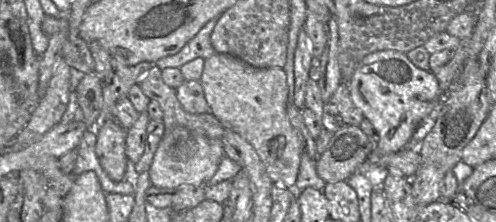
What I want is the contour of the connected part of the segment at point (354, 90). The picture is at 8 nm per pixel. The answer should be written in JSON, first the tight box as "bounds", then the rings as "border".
{"bounds":[347,50,442,154],"border":[[[383,50],[367,55],[347,83],[353,104],[376,130],[378,141],[373,151],[379,154],[397,152],[412,145],[418,125],[431,114],[442,96],[438,80],[431,71],[417,68],[406,54]]]}

